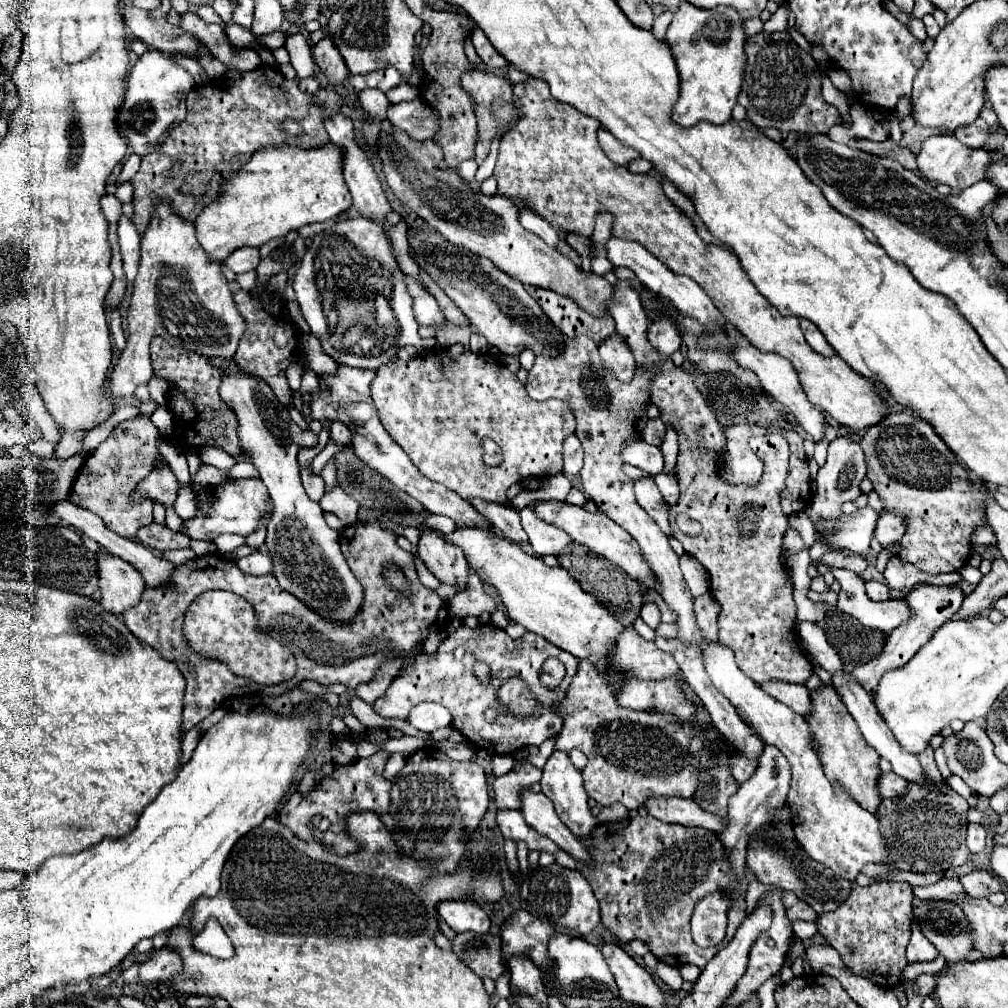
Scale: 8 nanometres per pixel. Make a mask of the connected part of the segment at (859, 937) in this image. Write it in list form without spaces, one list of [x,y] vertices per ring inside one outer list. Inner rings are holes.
[[[875,883],[871,887],[853,885],[849,899],[845,899],[837,911],[819,915],[817,931],[833,949],[837,949],[843,963],[853,973],[873,979],[879,987],[893,987],[899,983],[903,967],[907,965],[905,947],[911,937],[912,907],[913,893],[907,883]]]

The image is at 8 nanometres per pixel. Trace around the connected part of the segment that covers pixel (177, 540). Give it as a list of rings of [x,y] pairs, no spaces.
[[[151,523],[151,525],[141,527],[137,531],[137,541],[143,543],[143,545],[147,545],[149,549],[167,551],[167,549],[187,549],[191,539],[187,535],[181,535],[177,531],[171,531],[165,525]]]

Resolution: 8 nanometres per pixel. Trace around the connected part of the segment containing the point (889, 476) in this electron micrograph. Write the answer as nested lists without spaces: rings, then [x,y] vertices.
[[[905,409],[891,413],[879,425],[869,427],[861,439],[861,447],[865,451],[867,477],[885,503],[885,509],[895,509],[905,517],[907,533],[903,535],[903,549],[899,557],[931,575],[959,571],[971,555],[971,533],[985,525],[985,487],[975,483],[973,475],[957,461],[955,453],[939,439],[929,423]]]

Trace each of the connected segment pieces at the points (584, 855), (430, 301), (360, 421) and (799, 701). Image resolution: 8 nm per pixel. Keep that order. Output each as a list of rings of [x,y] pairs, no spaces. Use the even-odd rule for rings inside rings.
[[[525,789],[521,813],[525,815],[525,821],[529,827],[533,827],[539,835],[549,837],[559,849],[569,853],[573,859],[581,863],[591,861],[587,847],[583,847],[583,843],[561,823],[553,803],[543,793],[533,793]]]
[[[407,277],[407,287],[409,287],[409,293],[413,295],[413,309],[415,309],[415,317],[417,317],[419,325],[435,325],[439,329],[443,315],[439,311],[435,297],[431,293],[427,293],[411,277]]]
[[[337,365],[335,375],[321,377],[327,389],[319,389],[317,393],[311,395],[311,417],[317,421],[329,419],[329,421],[345,423],[353,435],[351,443],[353,443],[355,455],[363,463],[367,463],[371,469],[375,469],[377,473],[387,477],[395,487],[399,487],[401,491],[415,497],[429,513],[447,515],[447,517],[457,521],[457,527],[491,527],[483,515],[479,515],[469,503],[465,503],[463,497],[449,491],[441,483],[435,483],[435,481],[429,481],[427,477],[423,477],[417,471],[417,467],[411,463],[411,459],[405,455],[405,451],[401,447],[397,447],[397,443],[389,437],[389,433],[383,429],[383,425],[379,421],[375,403],[373,403],[371,393],[369,393],[373,377],[375,377],[375,371]]]
[[[761,683],[759,685],[767,695],[781,701],[789,709],[793,709],[799,715],[807,715],[811,711],[811,699],[809,689],[805,685],[795,683]]]

